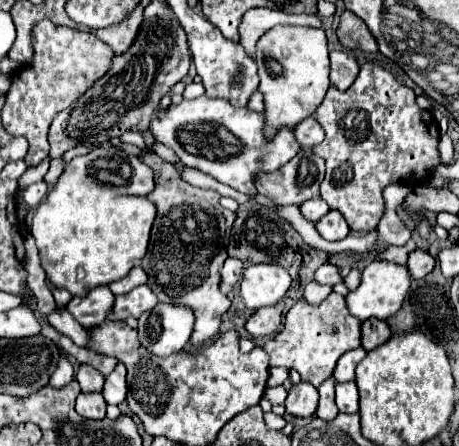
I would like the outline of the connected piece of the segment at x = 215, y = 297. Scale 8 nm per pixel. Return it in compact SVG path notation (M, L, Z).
M147 151L141 153L139 159L155 171L155 189L147 195L147 199L157 207L151 243L143 257L143 271L149 275L147 285L159 301L193 309L195 325L189 343L191 347L201 347L205 341L219 335L221 317L231 305L227 295L219 291L219 269L227 257L227 241L235 213L219 205L219 193L185 183L177 169L157 153Z

